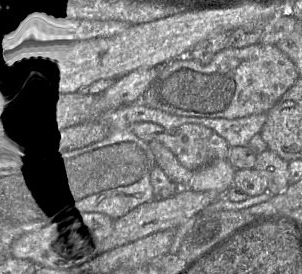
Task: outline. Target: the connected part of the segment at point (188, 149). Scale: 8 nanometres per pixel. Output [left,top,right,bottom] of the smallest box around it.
[114,123,229,173]

